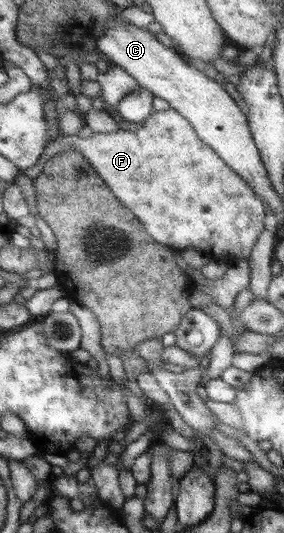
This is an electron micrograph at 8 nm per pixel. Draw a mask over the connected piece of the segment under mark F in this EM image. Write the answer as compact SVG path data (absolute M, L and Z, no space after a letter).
M174 109L154 112L140 123L137 131L117 129L115 133L93 133L82 139L79 136L62 135L48 143L36 165L21 170L31 180L36 178L43 164L56 154L70 152L70 147L80 153L102 178L117 201L130 211L144 226L144 231L156 243L175 250L192 248L205 253L210 259L230 262L249 259L252 248L263 230L265 216L262 201L254 190L220 160L206 143L202 143L193 128Z

